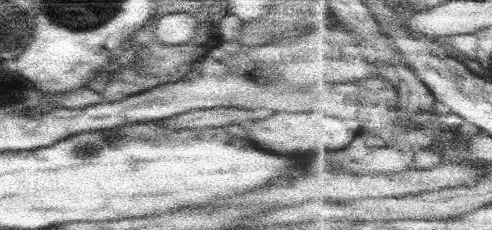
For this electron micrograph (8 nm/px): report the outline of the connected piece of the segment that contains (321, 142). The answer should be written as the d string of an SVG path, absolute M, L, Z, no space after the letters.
M275 113L263 121L255 121L253 127L245 131L247 136L265 151L275 151L281 155L305 153L305 151L337 151L349 147L355 141L355 133L347 127L345 121L329 115L311 115L311 113Z

